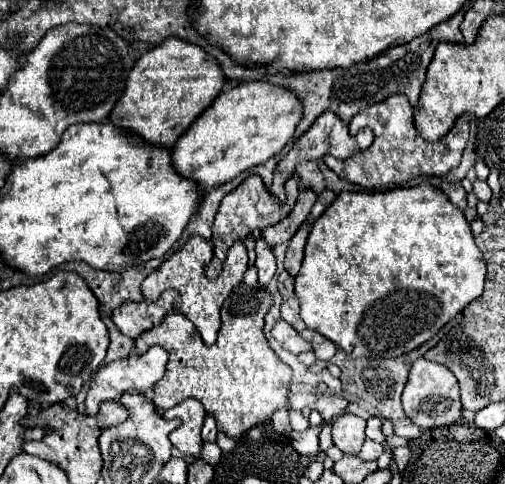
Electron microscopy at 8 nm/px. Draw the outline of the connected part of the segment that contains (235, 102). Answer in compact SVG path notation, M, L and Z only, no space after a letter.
M243 82L235 88L223 90L213 100L209 110L205 110L205 114L201 114L201 118L197 118L197 122L193 122L193 126L189 126L189 130L175 142L171 150L171 166L181 178L189 178L201 190L209 190L217 184L231 182L241 172L255 168L279 154L285 148L287 140L293 136L299 120L301 102L293 92L279 86L269 86L267 82Z

